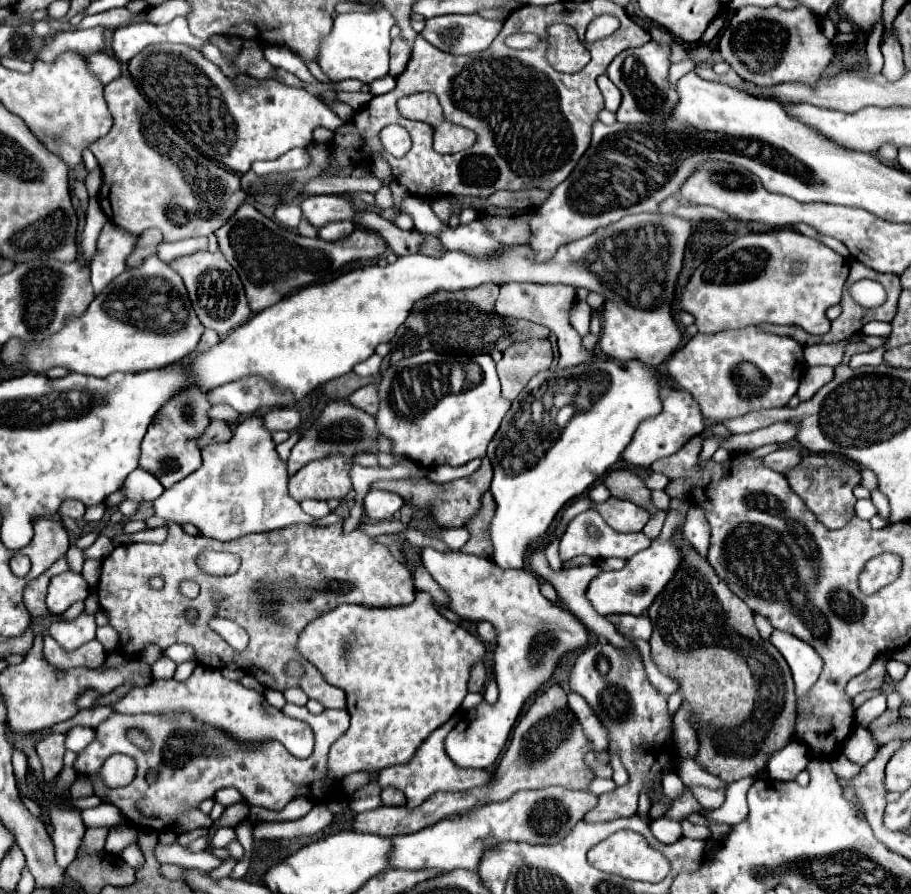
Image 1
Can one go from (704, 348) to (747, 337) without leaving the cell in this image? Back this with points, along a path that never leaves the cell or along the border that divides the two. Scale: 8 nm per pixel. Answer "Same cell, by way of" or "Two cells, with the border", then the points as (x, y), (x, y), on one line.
Same cell, by way of (727, 344)

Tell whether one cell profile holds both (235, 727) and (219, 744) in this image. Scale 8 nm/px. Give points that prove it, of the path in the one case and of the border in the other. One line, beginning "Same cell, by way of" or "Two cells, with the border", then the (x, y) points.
Two cells, with the border (174, 714), (190, 715), (190, 718), (196, 719), (199, 723), (212, 727), (214, 730), (219, 730), (242, 744), (279, 742), (286, 748)

